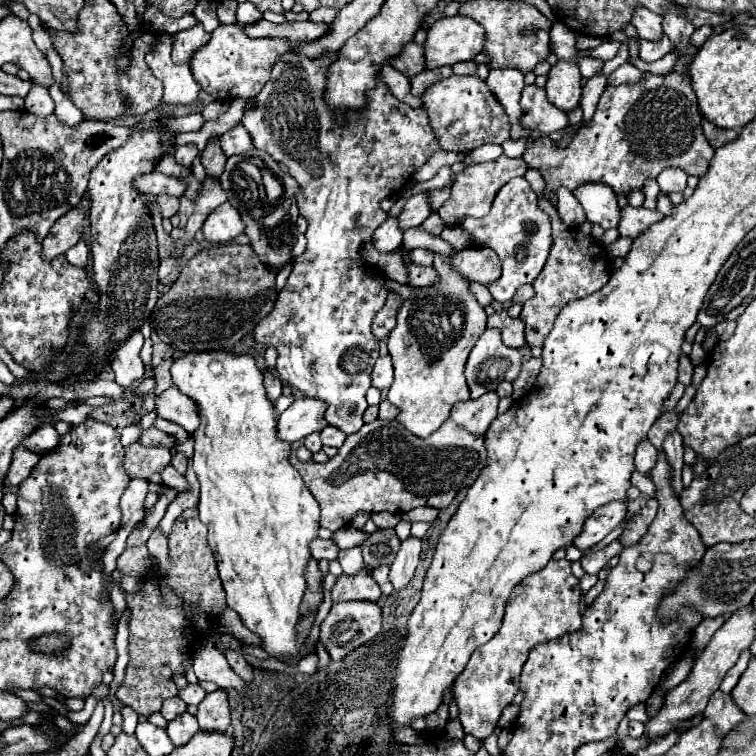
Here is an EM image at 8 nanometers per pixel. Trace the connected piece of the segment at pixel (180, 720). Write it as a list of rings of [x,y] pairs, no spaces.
[[[184,712],[182,716],[170,720],[168,726],[166,726],[166,732],[168,732],[168,736],[170,736],[170,740],[172,740],[174,746],[184,746],[186,742],[190,742],[190,738],[192,738],[198,730],[200,730],[200,728],[198,728],[196,718],[194,718],[192,714],[188,714],[188,712]]]

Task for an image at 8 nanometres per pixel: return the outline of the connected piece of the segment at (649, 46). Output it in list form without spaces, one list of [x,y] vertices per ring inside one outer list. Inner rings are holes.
[[[662,36],[660,42],[640,40],[640,60],[644,60],[644,62],[656,62],[656,60],[660,60],[664,54],[668,54],[670,50],[672,50],[672,44],[668,42],[666,36]]]

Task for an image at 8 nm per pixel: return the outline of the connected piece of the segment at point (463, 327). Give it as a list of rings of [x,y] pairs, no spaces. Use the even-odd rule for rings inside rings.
[[[436,254],[434,268],[440,274],[438,284],[418,288],[414,296],[402,304],[398,312],[398,324],[388,336],[388,350],[394,364],[394,382],[388,390],[388,400],[400,410],[396,420],[418,438],[428,438],[432,432],[436,432],[448,420],[450,408],[456,402],[464,402],[470,398],[470,390],[464,378],[464,364],[472,346],[486,330],[486,318],[488,318],[484,308],[468,292],[468,280],[450,268],[446,256]]]

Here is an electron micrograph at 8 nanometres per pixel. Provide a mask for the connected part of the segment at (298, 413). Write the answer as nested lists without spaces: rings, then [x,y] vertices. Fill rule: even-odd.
[[[298,398],[278,418],[278,438],[284,442],[298,442],[312,432],[320,432],[326,426],[324,402],[310,398]]]

